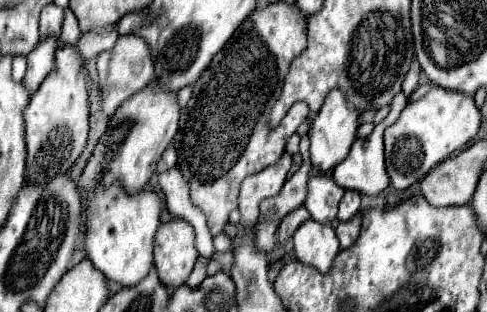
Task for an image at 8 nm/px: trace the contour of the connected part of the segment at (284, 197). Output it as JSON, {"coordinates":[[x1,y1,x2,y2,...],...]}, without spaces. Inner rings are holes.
{"coordinates":[[307,134,301,138,301,156,303,156,301,168,283,184,279,194,265,198,261,202,261,214,259,214,259,220,257,220,257,226,255,226,255,248,259,248,261,252,267,252,275,246,275,242,277,242,275,232,277,232,279,222,291,210,303,206,303,202,305,202,309,170,311,170]]}

